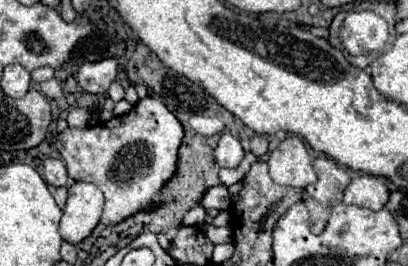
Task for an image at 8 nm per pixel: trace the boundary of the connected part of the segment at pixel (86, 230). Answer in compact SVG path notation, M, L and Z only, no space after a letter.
M74 182L68 188L68 202L60 220L60 236L78 244L96 228L102 214L104 196L98 186L86 182Z

